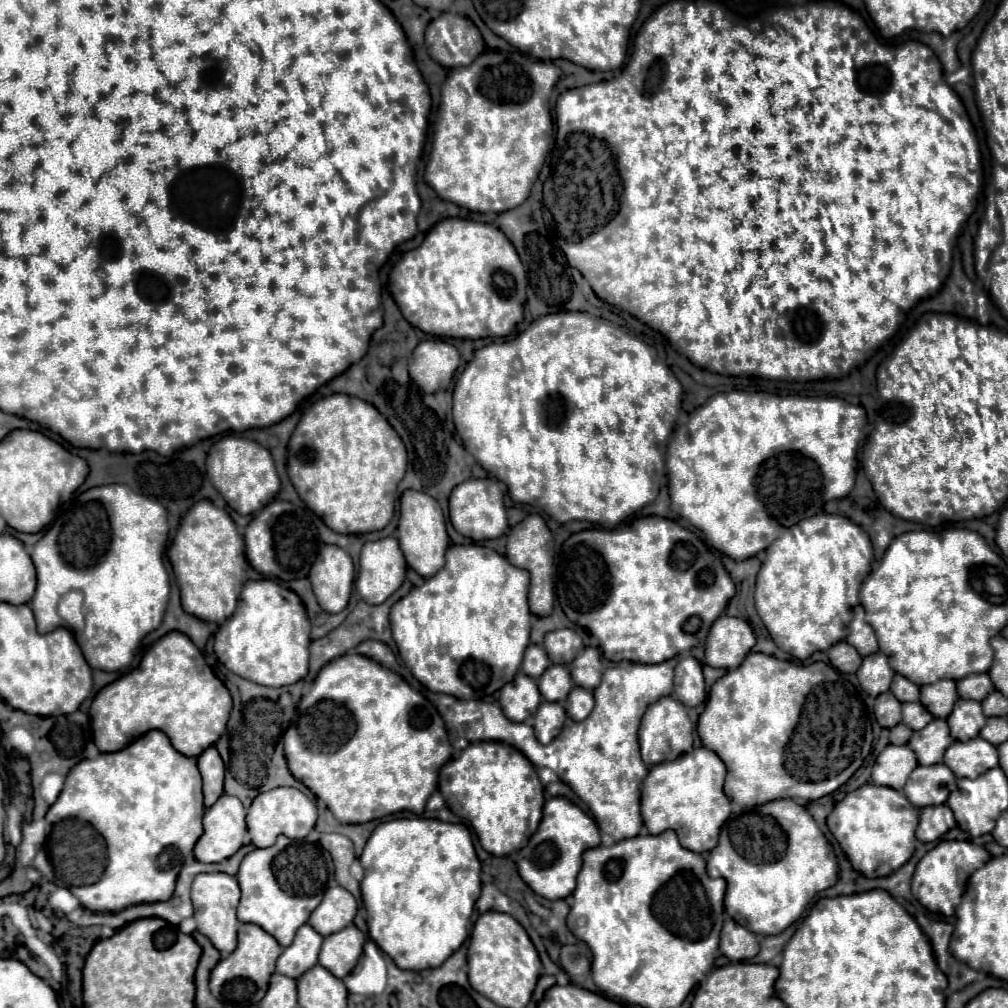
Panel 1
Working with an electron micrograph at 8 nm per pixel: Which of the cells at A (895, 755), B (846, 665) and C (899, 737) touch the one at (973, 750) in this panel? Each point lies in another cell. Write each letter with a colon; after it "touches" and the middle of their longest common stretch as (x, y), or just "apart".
A: apart
B: apart
C: apart

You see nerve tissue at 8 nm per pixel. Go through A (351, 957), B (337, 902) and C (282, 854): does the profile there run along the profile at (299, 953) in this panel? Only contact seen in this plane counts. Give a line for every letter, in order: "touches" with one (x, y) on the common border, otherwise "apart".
A: touches (319, 950)
B: touches (315, 929)
C: touches (294, 935)

